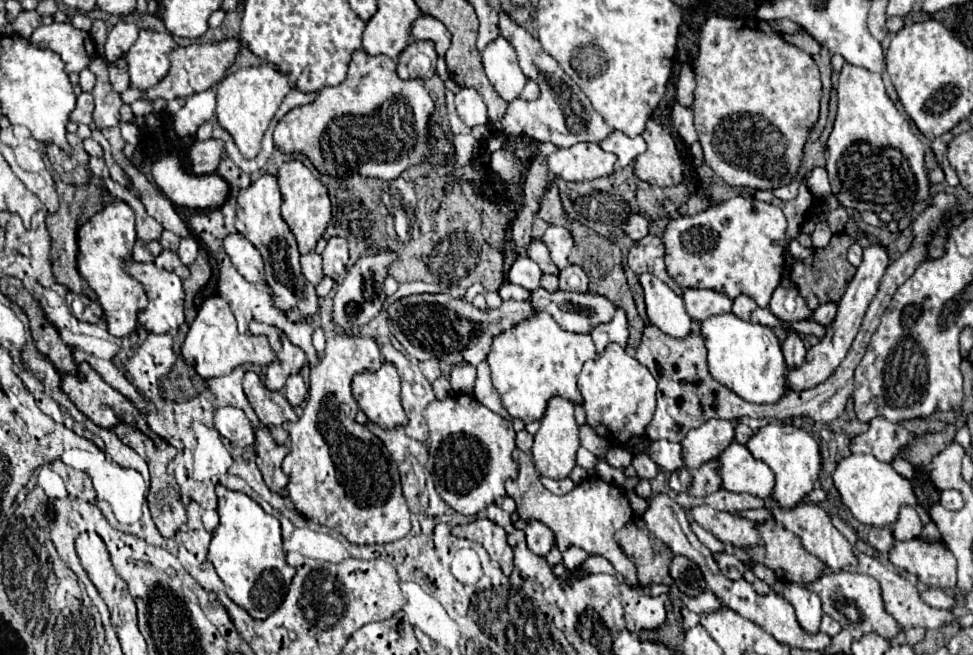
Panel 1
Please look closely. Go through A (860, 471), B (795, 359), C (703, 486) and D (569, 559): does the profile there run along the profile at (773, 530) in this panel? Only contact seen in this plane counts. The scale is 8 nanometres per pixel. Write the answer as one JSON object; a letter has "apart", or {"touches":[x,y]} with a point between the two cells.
{"A":"apart","B":"apart","C":"apart","D":"apart"}

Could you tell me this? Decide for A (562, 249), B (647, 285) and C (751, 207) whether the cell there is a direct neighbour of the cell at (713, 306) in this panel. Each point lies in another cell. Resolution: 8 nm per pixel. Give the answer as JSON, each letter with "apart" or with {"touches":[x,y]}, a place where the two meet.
{"A":"apart","B":{"touches":[685,308]},"C":{"touches":[710,289]}}

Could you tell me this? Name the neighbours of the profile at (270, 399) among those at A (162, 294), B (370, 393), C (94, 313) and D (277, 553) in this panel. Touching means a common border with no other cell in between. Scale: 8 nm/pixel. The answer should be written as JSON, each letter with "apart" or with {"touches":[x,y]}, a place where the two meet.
{"A":"apart","B":"apart","C":"apart","D":"apart"}

